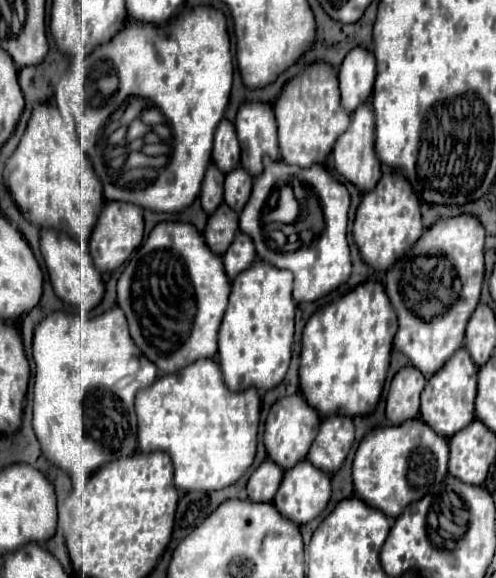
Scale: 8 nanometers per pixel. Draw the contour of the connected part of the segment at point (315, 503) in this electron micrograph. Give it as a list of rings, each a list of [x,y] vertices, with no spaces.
[[[307,459],[285,471],[273,505],[295,523],[315,519],[331,497],[331,477]]]

